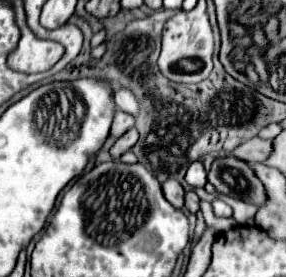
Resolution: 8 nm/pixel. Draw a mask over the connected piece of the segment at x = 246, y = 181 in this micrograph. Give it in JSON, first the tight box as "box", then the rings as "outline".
{"box":[207,157,267,207],"outline":[[[221,157],[211,165],[211,171],[207,175],[209,183],[215,185],[215,191],[219,195],[227,195],[245,203],[251,203],[255,207],[263,207],[267,203],[267,193],[255,171],[231,157]]]}

